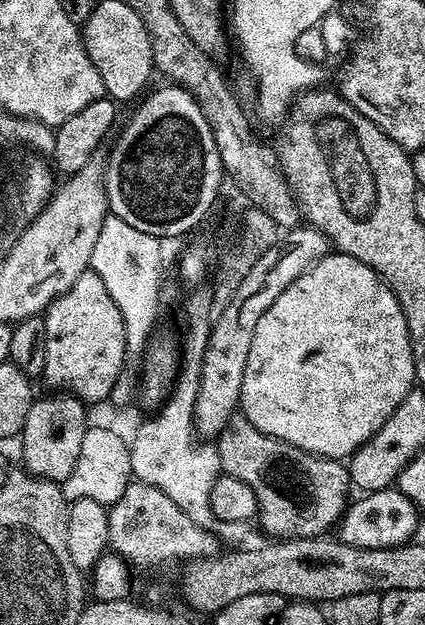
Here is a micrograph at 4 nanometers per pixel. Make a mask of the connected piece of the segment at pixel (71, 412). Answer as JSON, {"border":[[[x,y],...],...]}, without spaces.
{"border":[[[55,390],[52,396],[40,395],[29,406],[29,418],[21,433],[23,440],[23,464],[26,471],[46,480],[64,482],[77,466],[81,453],[81,442],[89,427],[87,420],[88,405],[78,396],[66,390]]]}

